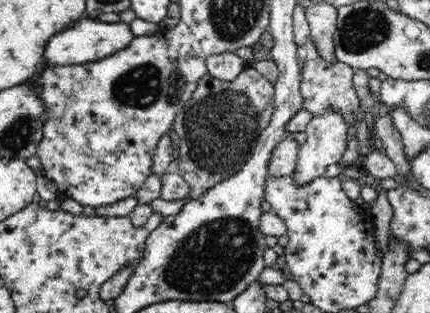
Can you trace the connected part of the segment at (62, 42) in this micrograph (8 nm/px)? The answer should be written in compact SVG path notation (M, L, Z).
M84 17L70 29L56 32L45 45L42 64L43 67L65 66L71 64L85 64L104 59L112 52L127 46L134 36L129 31L129 25L102 23L96 18Z

